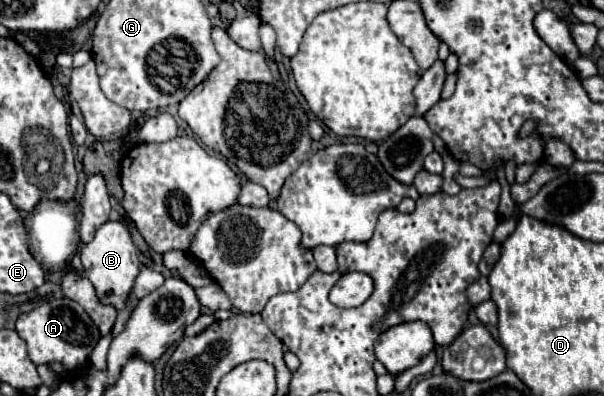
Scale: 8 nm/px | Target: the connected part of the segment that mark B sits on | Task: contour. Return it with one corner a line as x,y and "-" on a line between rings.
105,221
91,243
81,247
81,263
85,269
87,279
93,283
101,303
111,303
117,309
123,309
133,287
133,281
139,273
139,249
131,241
127,227
121,221

